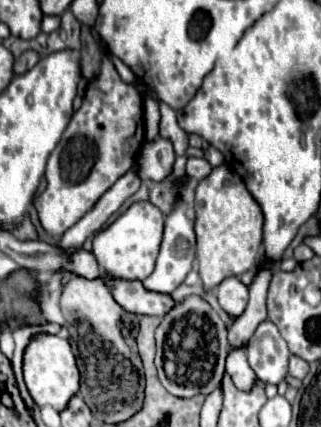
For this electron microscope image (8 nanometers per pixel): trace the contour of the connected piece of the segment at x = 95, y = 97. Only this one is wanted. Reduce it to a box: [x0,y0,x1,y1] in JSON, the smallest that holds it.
[34,56,142,238]

